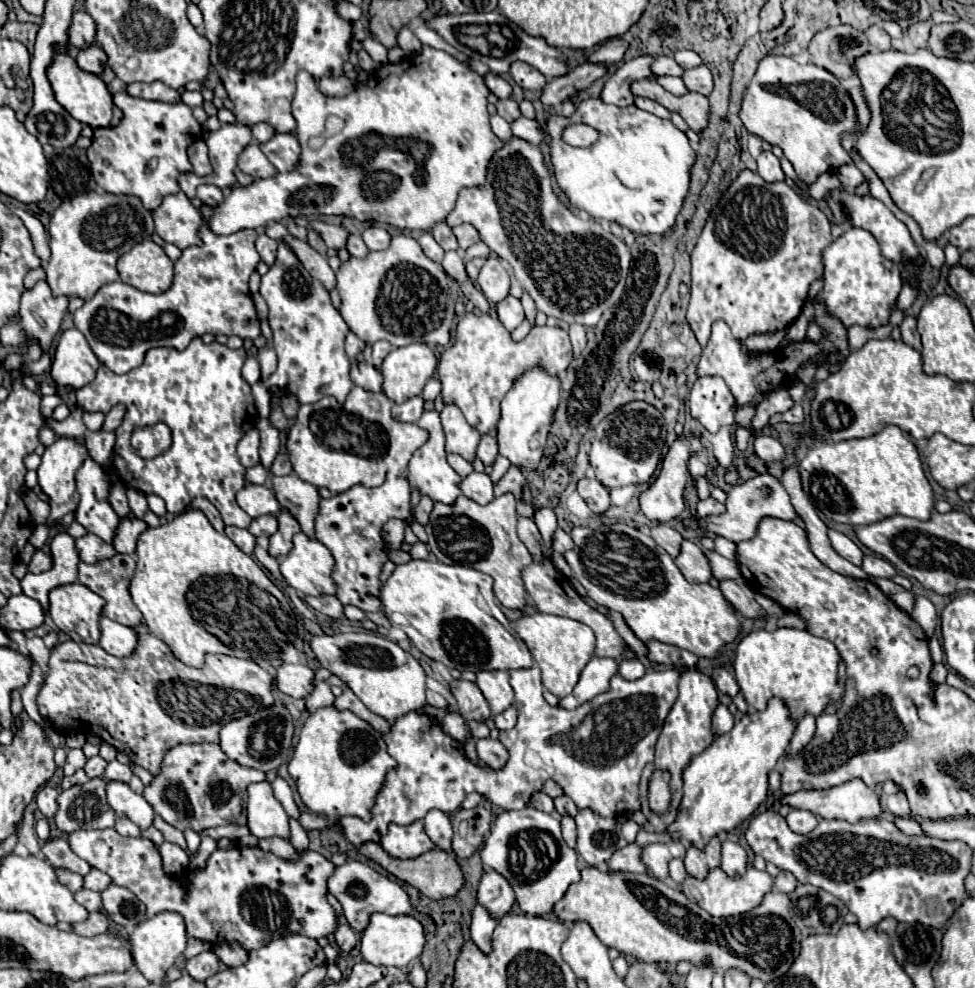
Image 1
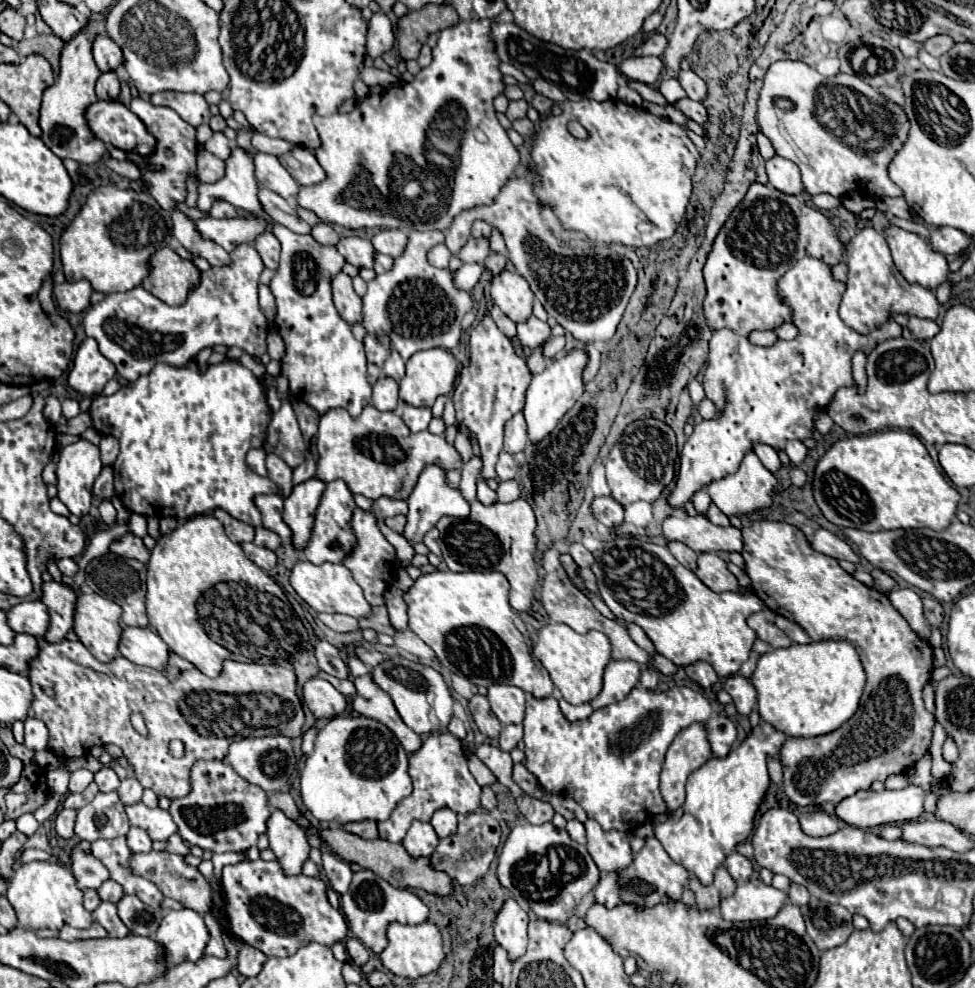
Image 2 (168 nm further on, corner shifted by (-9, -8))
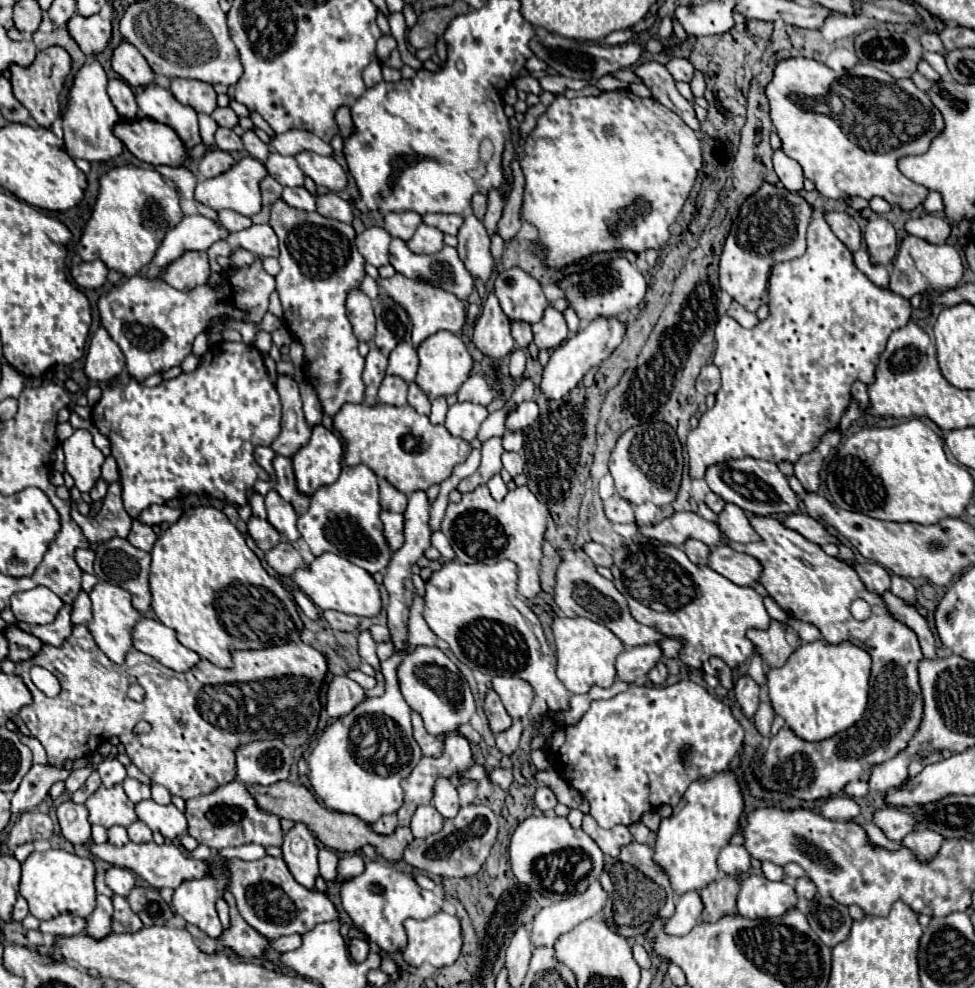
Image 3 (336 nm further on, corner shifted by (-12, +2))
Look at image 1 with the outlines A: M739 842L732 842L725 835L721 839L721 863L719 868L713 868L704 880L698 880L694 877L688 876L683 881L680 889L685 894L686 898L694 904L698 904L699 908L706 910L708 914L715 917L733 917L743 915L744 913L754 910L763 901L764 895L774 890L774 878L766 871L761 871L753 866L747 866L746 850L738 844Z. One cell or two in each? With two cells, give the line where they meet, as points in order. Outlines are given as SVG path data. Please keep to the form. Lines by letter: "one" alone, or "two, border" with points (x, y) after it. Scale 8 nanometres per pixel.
A: two, border (748, 866), (740, 874), (734, 876), (729, 875), (719, 867)

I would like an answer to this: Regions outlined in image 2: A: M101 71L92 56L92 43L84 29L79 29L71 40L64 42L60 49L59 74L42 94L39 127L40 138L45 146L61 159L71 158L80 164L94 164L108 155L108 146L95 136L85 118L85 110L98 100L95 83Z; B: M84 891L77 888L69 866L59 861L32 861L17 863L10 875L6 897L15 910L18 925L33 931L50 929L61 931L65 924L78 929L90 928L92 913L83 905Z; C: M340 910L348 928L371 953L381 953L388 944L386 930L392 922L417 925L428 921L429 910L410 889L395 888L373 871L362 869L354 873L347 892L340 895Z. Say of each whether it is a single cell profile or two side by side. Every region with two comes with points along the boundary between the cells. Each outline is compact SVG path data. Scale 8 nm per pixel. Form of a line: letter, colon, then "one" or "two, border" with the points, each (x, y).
A: one
B: one
C: one

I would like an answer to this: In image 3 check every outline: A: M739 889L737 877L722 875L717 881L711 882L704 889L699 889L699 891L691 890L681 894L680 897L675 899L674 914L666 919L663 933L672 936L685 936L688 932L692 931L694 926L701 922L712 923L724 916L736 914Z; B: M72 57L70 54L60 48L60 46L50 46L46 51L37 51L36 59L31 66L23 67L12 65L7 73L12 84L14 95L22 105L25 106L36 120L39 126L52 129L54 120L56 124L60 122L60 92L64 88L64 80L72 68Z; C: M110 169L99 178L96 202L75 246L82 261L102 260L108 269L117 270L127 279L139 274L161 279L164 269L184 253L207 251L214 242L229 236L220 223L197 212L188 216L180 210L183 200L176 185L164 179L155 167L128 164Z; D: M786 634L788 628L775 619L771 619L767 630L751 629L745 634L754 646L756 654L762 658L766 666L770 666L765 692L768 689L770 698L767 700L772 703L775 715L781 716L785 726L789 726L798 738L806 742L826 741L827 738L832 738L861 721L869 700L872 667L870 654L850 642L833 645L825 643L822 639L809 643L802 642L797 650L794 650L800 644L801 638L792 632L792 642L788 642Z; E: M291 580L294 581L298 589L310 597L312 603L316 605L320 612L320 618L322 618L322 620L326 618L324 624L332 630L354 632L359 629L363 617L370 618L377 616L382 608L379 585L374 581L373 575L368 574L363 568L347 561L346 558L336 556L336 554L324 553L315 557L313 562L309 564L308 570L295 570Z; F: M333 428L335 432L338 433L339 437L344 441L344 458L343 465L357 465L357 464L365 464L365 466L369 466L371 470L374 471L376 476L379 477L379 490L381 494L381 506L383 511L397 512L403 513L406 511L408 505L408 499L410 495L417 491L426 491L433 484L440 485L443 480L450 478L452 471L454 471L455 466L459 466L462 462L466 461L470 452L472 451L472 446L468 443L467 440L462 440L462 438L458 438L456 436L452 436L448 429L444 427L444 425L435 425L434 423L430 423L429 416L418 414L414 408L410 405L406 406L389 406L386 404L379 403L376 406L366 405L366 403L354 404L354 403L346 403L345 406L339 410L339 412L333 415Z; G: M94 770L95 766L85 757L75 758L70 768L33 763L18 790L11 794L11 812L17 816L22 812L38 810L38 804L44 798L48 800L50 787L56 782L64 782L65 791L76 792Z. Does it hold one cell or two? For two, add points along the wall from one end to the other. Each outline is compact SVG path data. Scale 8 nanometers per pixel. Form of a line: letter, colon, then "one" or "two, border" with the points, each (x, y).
A: two, border (699, 891), (703, 904), (703, 910), (700, 915), (702, 921)
B: one
C: two, border (184, 212), (181, 218), (165, 232), (149, 264), (142, 273)
D: two, border (794, 650), (781, 666), (770, 669)
E: two, border (320, 612), (325, 609), (334, 609), (358, 615), (361, 618)
F: two, border (379, 478), (384, 477), (409, 496)
G: two, border (90, 765), (74, 769), (64, 781)

